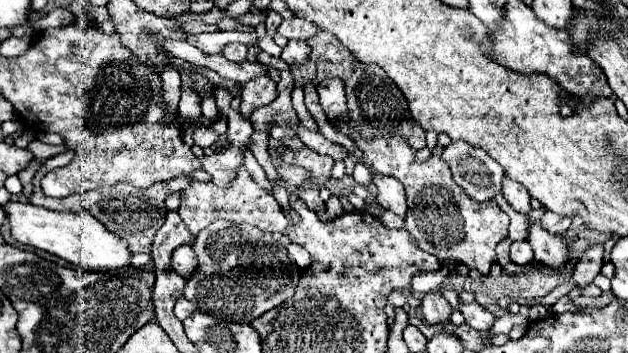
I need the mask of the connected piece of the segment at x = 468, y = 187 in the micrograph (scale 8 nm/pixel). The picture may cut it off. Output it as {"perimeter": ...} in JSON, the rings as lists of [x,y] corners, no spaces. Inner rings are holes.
{"perimeter":[[[455,141],[443,149],[443,161],[449,165],[455,183],[473,201],[491,201],[501,193],[503,167],[495,163],[485,151],[469,143]]]}

